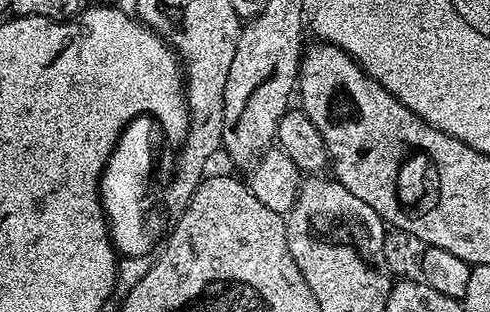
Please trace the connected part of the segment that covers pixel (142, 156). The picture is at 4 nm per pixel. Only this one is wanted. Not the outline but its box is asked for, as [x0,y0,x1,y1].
[100,115,164,260]

